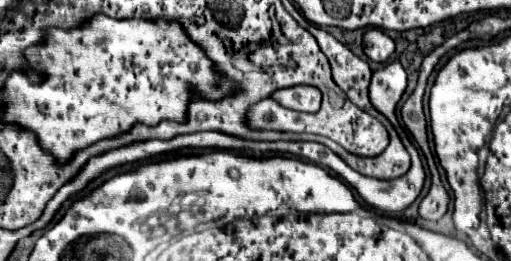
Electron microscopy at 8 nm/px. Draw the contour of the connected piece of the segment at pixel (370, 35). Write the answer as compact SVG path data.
M370 29L364 33L364 53L376 63L388 63L392 53L396 51L394 41L382 33L380 29Z

